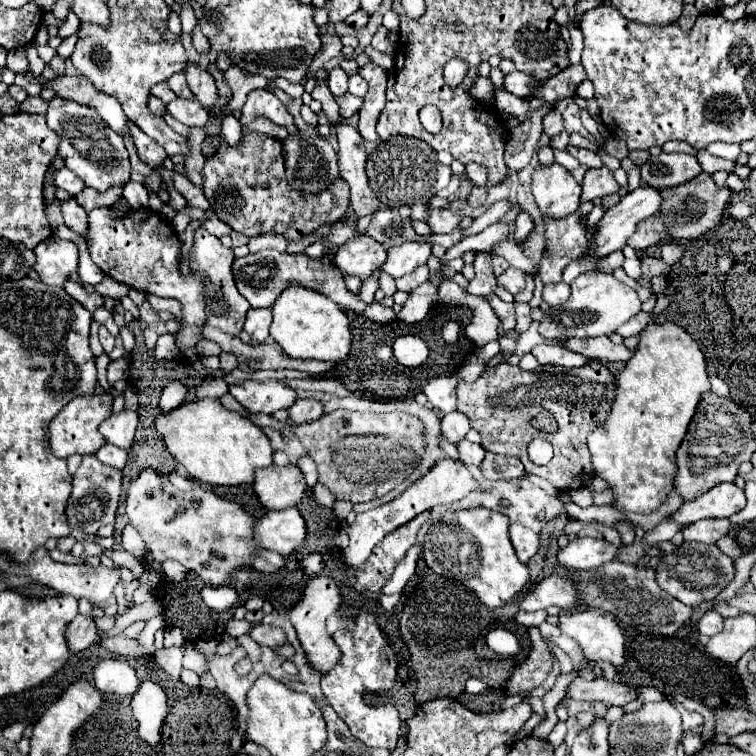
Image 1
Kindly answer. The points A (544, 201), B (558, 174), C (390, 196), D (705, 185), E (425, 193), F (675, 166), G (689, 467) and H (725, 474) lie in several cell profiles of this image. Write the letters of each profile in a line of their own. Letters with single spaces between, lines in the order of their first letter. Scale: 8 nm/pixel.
A B
C E
D
F
G H

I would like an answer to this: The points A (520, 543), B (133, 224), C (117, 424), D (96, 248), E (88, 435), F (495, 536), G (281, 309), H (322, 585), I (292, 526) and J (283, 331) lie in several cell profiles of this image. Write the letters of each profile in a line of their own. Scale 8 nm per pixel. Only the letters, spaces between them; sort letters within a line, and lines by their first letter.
A
B D
C
E
F
G J
H
I

